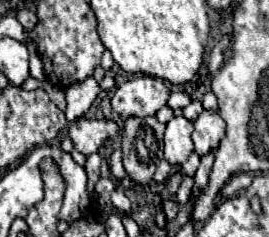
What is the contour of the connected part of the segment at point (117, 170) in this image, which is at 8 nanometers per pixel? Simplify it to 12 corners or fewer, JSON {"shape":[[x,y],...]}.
{"shape":[[121,149],[111,155],[111,173],[115,179],[125,177]]}

